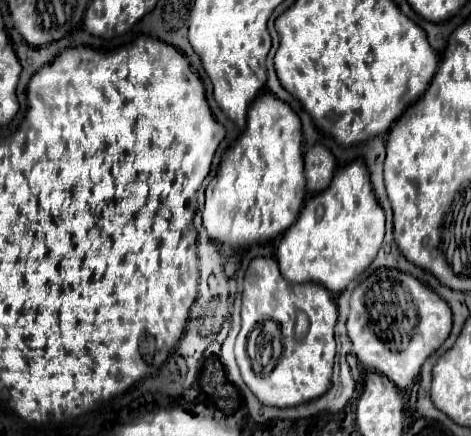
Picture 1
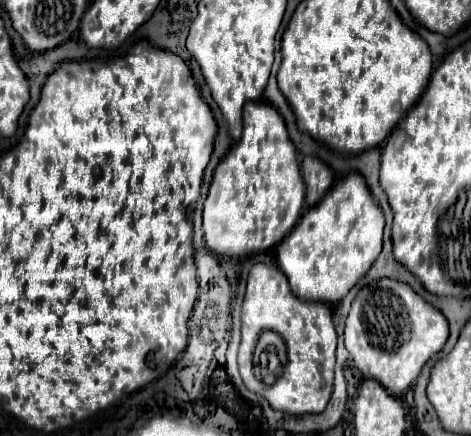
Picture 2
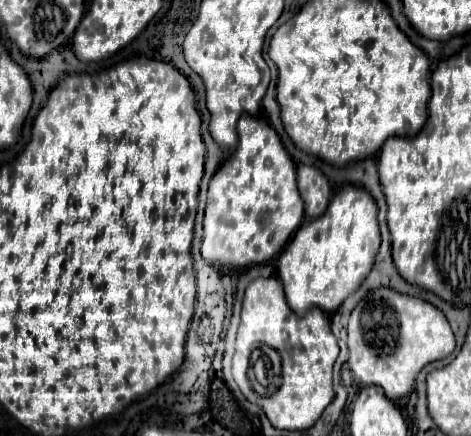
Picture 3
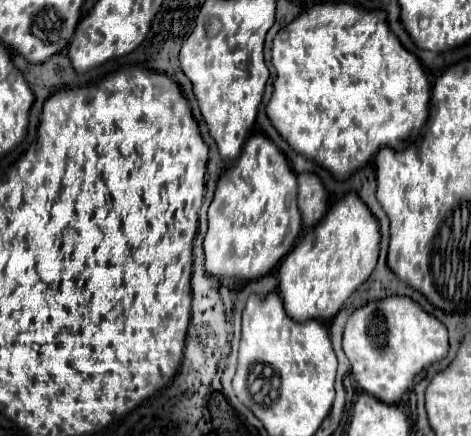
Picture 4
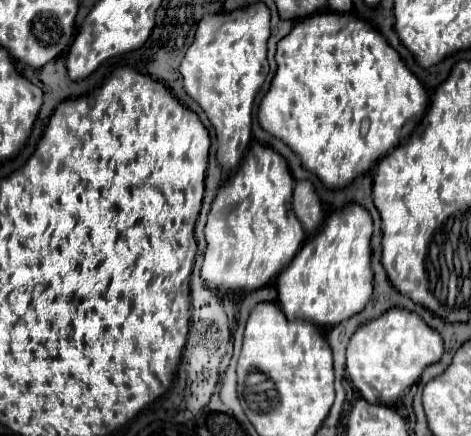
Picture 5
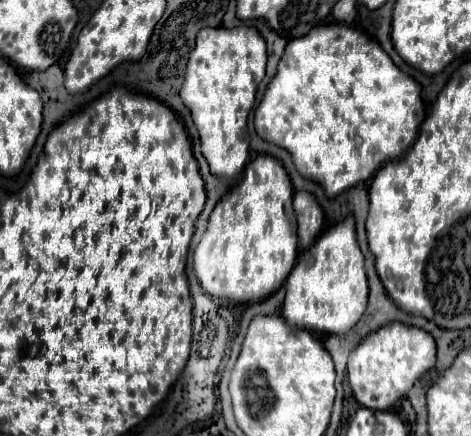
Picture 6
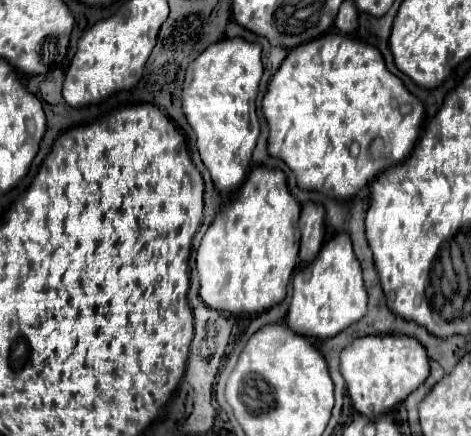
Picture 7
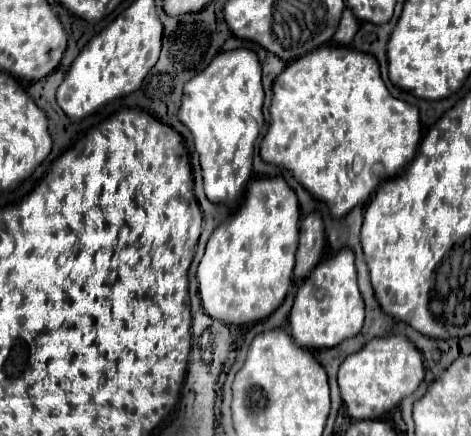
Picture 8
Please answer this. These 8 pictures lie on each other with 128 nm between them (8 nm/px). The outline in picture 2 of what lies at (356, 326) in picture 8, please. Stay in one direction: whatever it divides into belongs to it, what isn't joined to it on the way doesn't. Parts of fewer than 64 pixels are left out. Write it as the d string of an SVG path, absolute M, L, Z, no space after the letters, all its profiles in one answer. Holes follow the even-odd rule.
M352 172L338 180L328 194L310 208L296 228L280 242L278 268L290 282L292 294L304 302L324 302L336 306L352 286L370 270L382 250L384 216L372 198L364 176Z

